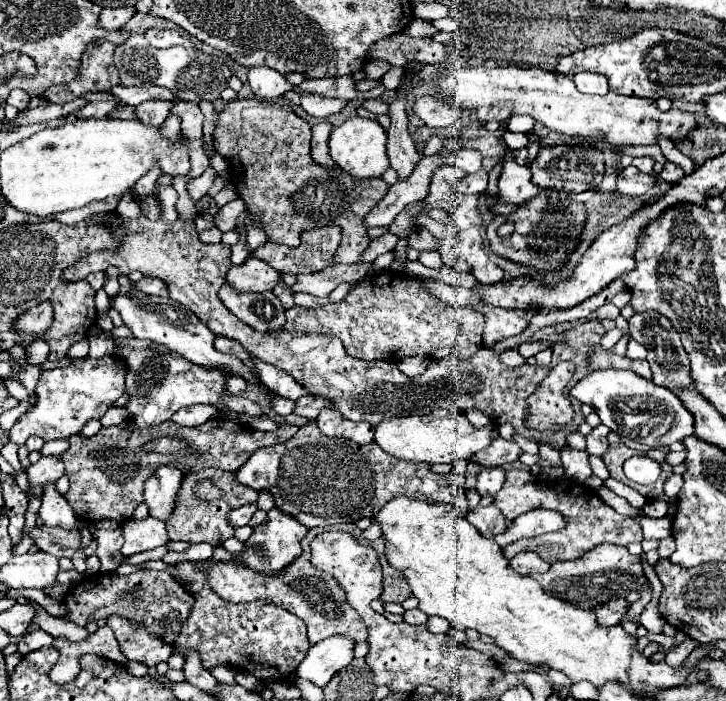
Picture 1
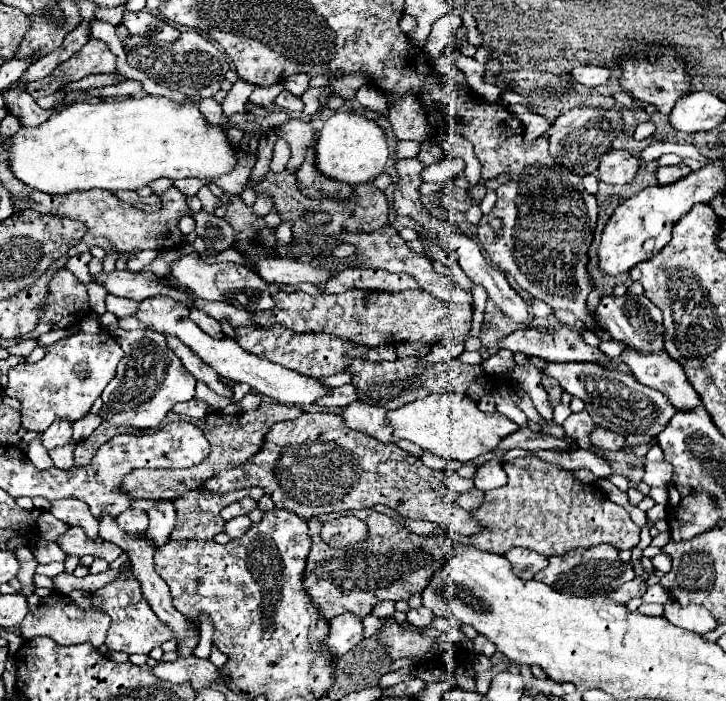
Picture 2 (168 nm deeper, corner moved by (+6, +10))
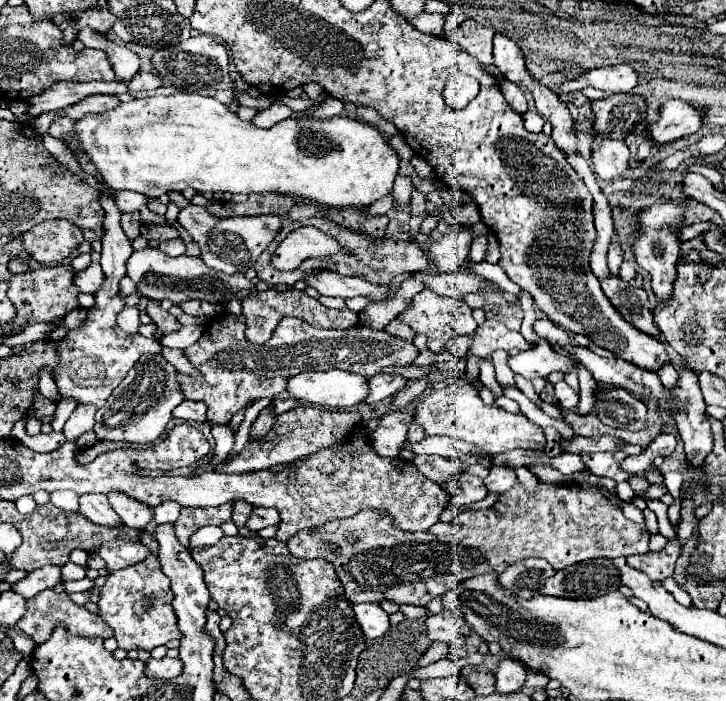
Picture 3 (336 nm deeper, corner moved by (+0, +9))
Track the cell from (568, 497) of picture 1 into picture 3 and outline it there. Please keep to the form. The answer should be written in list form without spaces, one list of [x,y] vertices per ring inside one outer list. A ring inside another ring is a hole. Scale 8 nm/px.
[[[517,483],[511,491],[503,493],[499,501],[489,509],[477,511],[463,511],[453,521],[457,527],[451,535],[433,535],[429,531],[423,533],[405,533],[391,525],[391,517],[387,513],[367,509],[357,513],[351,519],[331,521],[323,527],[314,530],[303,530],[295,534],[287,542],[287,547],[292,555],[302,559],[325,558],[335,569],[351,603],[373,601],[381,603],[383,599],[395,603],[411,603],[425,607],[431,599],[441,597],[457,583],[471,579],[483,573],[503,573],[509,565],[521,559],[539,557],[549,561],[555,571],[565,569],[569,565],[599,559],[599,557],[619,557],[619,555],[643,555],[649,551],[649,531],[633,521],[629,521],[621,507],[613,505],[597,485],[547,485],[539,483],[539,491],[529,495],[521,483]],[[347,535],[355,537],[355,543],[349,545],[345,539]],[[323,541],[335,541],[341,547],[341,553],[333,555],[323,549]]]

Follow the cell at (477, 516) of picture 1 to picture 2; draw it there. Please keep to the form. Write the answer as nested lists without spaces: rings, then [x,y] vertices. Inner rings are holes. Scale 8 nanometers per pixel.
[[[473,488],[473,490],[465,492],[465,494],[461,494],[461,496],[459,496],[459,500],[457,500],[457,504],[459,504],[463,510],[473,512],[473,510],[481,508],[481,500],[483,500],[483,496],[485,496],[485,492],[481,492],[481,490]]]

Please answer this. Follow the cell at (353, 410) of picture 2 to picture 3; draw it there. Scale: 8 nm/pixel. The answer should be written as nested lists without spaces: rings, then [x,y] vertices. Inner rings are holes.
[[[409,411],[387,413],[385,419],[381,421],[381,425],[377,427],[377,431],[371,435],[371,443],[373,443],[373,447],[377,447],[375,453],[379,453],[379,457],[397,457],[399,447],[407,439],[405,435],[407,435],[409,423],[411,423]]]

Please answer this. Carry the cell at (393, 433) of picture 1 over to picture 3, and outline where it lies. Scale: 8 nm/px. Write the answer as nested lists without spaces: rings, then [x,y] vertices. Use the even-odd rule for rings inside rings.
[[[455,383],[441,391],[427,393],[415,403],[415,419],[425,427],[425,435],[447,435],[483,447],[491,455],[511,449],[545,449],[545,431],[523,413],[507,413],[497,405],[485,405],[471,383]]]

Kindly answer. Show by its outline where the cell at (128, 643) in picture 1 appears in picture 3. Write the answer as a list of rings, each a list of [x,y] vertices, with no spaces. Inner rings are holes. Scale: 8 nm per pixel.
[[[149,553],[145,561],[131,565],[121,571],[109,573],[101,593],[99,593],[99,609],[101,619],[113,629],[113,637],[119,647],[125,651],[131,649],[147,649],[153,651],[167,641],[181,639],[181,631],[177,627],[177,615],[173,611],[173,593],[169,587],[169,577],[161,573],[161,565],[157,553]]]

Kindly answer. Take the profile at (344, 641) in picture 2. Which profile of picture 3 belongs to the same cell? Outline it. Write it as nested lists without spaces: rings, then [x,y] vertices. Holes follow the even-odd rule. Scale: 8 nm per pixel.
[[[357,603],[353,605],[355,617],[367,639],[381,637],[389,629],[389,615],[375,603]]]

